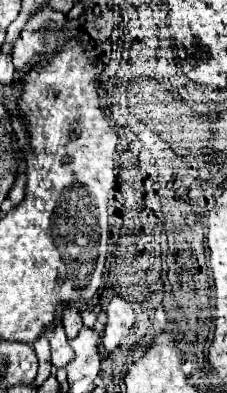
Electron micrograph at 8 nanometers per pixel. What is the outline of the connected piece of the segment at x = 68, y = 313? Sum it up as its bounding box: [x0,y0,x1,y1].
[62,307,84,339]

